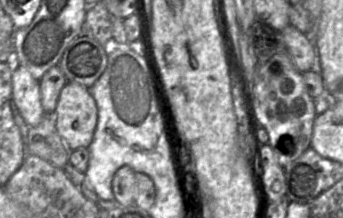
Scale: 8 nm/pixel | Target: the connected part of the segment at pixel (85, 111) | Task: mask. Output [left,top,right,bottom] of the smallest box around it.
[53,82,98,150]

